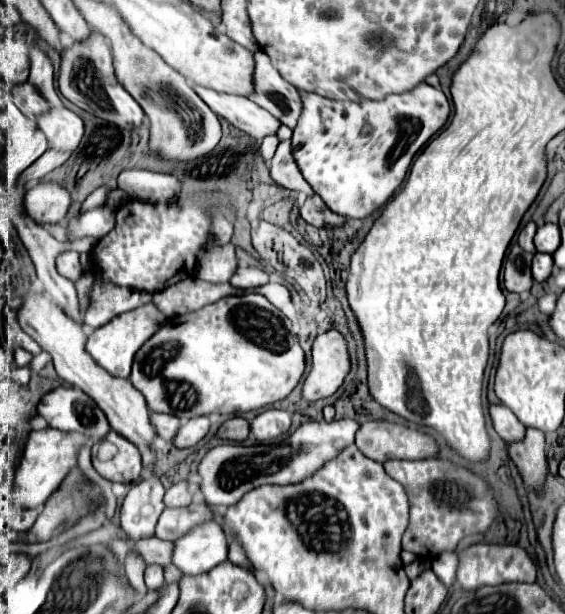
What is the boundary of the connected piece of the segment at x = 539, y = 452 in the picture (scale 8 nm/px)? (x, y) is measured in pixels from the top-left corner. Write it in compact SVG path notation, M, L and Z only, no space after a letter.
M527 427L527 433L521 441L509 443L509 455L513 463L521 469L523 481L529 489L541 491L545 475L547 475L547 459L545 459L545 435L539 429Z

